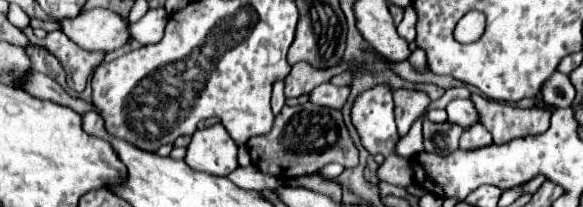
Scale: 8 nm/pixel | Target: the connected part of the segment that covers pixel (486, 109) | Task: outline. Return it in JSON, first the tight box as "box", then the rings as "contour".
{"box":[470,93,550,145],"contour":[[[476,93],[470,95],[470,101],[478,111],[478,123],[492,133],[496,145],[508,143],[510,139],[524,135],[544,133],[550,123],[550,111],[540,107],[520,109],[486,99],[484,95],[476,95]]]}

